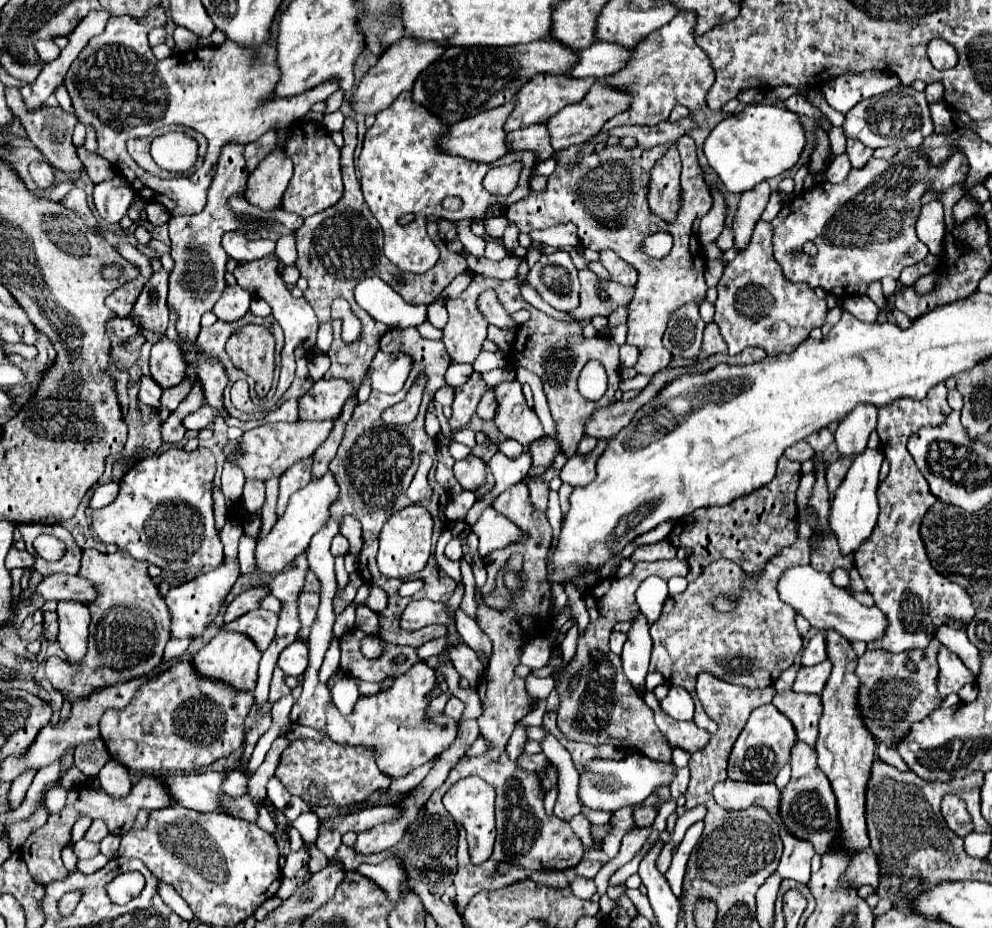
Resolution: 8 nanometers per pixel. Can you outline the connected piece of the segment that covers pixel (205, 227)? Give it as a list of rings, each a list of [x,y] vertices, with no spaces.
[[[227,143],[221,149],[217,173],[209,187],[207,205],[205,211],[193,215],[193,217],[171,217],[169,219],[169,237],[171,237],[171,257],[175,261],[173,271],[169,273],[169,307],[177,313],[175,329],[179,335],[179,343],[195,343],[197,331],[201,331],[201,317],[203,313],[211,311],[213,305],[223,295],[227,283],[227,259],[229,255],[221,247],[221,237],[227,231],[233,231],[235,227],[241,227],[241,219],[233,215],[227,207],[227,199],[233,193],[243,193],[247,183],[247,167],[243,159],[243,145],[231,145]]]

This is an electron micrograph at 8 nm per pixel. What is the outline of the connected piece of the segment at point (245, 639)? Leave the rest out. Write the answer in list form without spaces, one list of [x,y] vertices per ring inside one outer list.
[[[219,631],[199,653],[193,655],[191,661],[201,675],[207,675],[213,679],[217,677],[241,691],[253,691],[257,683],[257,667],[259,667],[261,655],[263,653],[257,651],[257,647],[253,647],[249,635],[241,635],[237,631]]]

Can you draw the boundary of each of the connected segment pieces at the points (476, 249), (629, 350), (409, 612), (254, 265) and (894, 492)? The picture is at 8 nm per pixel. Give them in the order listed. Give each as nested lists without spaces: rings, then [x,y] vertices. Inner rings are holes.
[[[469,219],[457,221],[457,227],[459,227],[459,241],[463,243],[465,251],[469,251],[471,255],[483,257],[483,255],[485,255],[485,245],[487,245],[487,241],[485,241],[483,237],[479,237],[479,235],[473,235],[471,229],[469,229],[469,225],[471,225]]]
[[[625,343],[620,346],[619,354],[622,367],[633,367],[639,356],[639,349]]]
[[[429,599],[413,601],[401,615],[401,627],[407,631],[415,631],[415,629],[421,629],[431,623],[447,625],[451,635],[459,635],[459,631],[455,627],[455,615],[449,615],[447,607],[443,603],[435,603]]]
[[[263,257],[259,261],[251,261],[243,267],[237,267],[235,269],[235,279],[239,283],[239,287],[243,287],[245,291],[249,291],[251,295],[255,297],[261,297],[265,299],[269,305],[271,305],[273,317],[275,321],[283,327],[285,331],[285,347],[281,351],[281,377],[279,377],[279,385],[277,385],[277,391],[275,391],[275,397],[271,399],[271,403],[267,405],[267,409],[279,401],[279,397],[287,391],[287,387],[291,385],[293,381],[293,375],[295,375],[295,357],[293,357],[293,351],[295,347],[313,347],[315,345],[315,335],[317,335],[317,327],[319,327],[319,321],[315,317],[315,311],[311,309],[311,305],[304,298],[295,298],[291,295],[291,291],[285,287],[285,281],[281,279],[281,275],[277,273],[277,259],[275,257]]]
[[[945,383],[933,387],[933,391],[929,391],[927,397],[921,401],[899,399],[879,409],[877,433],[881,437],[881,449],[891,465],[891,471],[887,479],[879,485],[879,521],[871,537],[857,549],[855,567],[863,583],[867,585],[867,591],[873,595],[875,605],[887,615],[889,629],[883,639],[867,645],[869,651],[885,649],[891,653],[900,653],[924,649],[935,635],[937,627],[947,621],[947,617],[955,617],[969,623],[975,615],[971,599],[963,591],[963,587],[951,583],[947,575],[937,573],[937,569],[929,563],[919,529],[925,511],[933,503],[937,503],[937,497],[929,491],[927,479],[921,475],[921,471],[917,471],[917,465],[907,451],[907,441],[913,431],[919,431],[921,427],[941,425],[949,413],[951,407],[947,405]]]

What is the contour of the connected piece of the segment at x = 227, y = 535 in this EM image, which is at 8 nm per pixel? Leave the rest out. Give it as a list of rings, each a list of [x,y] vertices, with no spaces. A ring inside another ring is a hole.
[[[227,521],[225,527],[221,529],[221,541],[223,541],[223,549],[225,549],[225,561],[221,567],[199,575],[179,587],[173,587],[167,597],[165,603],[169,607],[169,615],[171,615],[171,639],[197,639],[203,635],[203,631],[211,625],[211,621],[219,615],[219,611],[225,607],[227,595],[233,587],[233,583],[239,577],[239,563],[237,563],[237,543],[239,537],[243,533],[243,527],[235,521]]]

